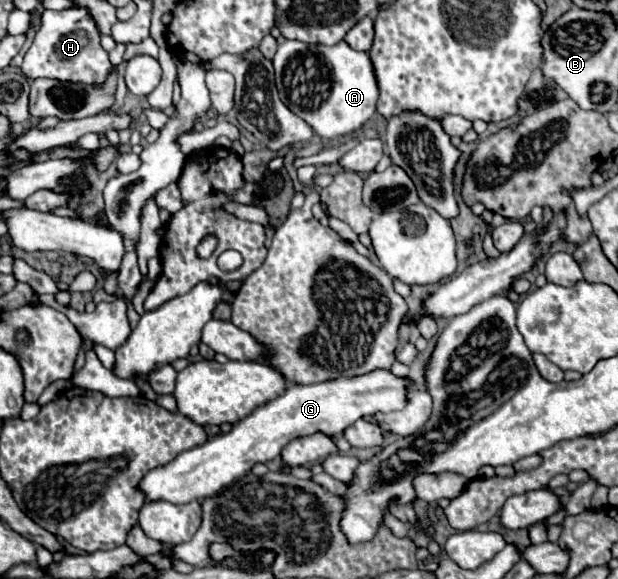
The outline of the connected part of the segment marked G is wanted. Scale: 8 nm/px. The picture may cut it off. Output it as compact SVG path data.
M374 369L366 375L338 377L314 385L292 385L284 395L254 409L228 433L220 433L200 447L180 453L168 465L152 469L142 479L140 489L146 493L146 501L164 499L170 503L190 503L194 499L212 497L242 475L250 473L256 463L266 463L278 457L292 439L314 435L316 431L336 439L362 417L404 409L408 391L410 379L398 377L388 369Z

